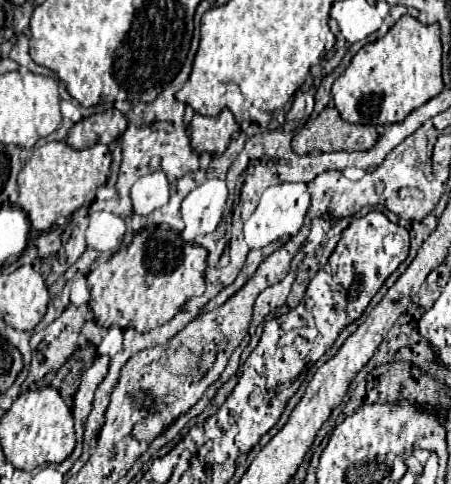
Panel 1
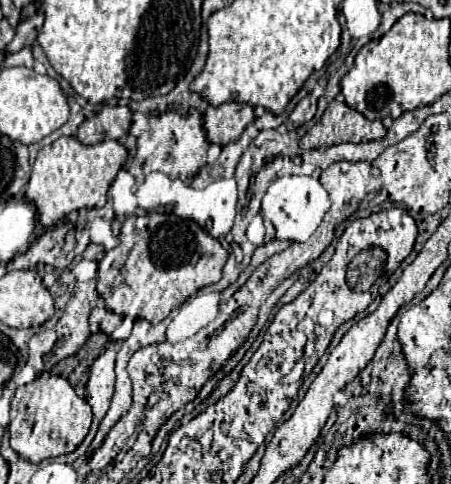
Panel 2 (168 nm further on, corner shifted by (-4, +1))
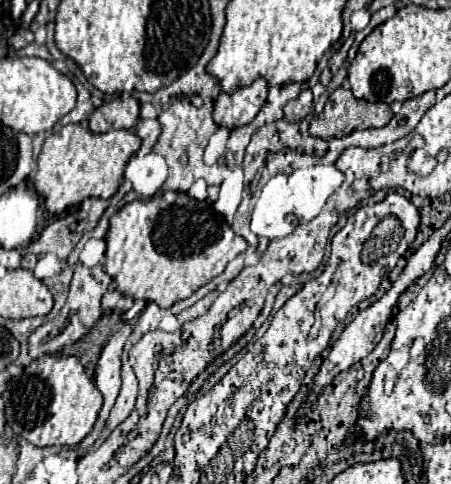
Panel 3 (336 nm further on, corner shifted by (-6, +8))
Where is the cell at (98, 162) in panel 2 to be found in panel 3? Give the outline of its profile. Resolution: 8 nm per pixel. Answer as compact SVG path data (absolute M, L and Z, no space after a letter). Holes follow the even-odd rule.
M65 125L45 139L37 159L39 169L33 185L45 201L45 209L55 215L63 213L67 207L79 205L87 197L111 199L121 185L129 157L135 155L139 147L141 139L127 129L95 135L83 125Z

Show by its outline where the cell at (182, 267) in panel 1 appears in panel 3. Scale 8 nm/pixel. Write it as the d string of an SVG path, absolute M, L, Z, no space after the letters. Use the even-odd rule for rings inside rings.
M163 193L149 201L131 201L109 219L109 233L105 237L105 273L115 281L117 291L131 299L147 299L161 309L191 297L201 285L221 275L229 261L247 249L247 241L237 237L225 219L213 209L209 201L195 201L185 193Z

